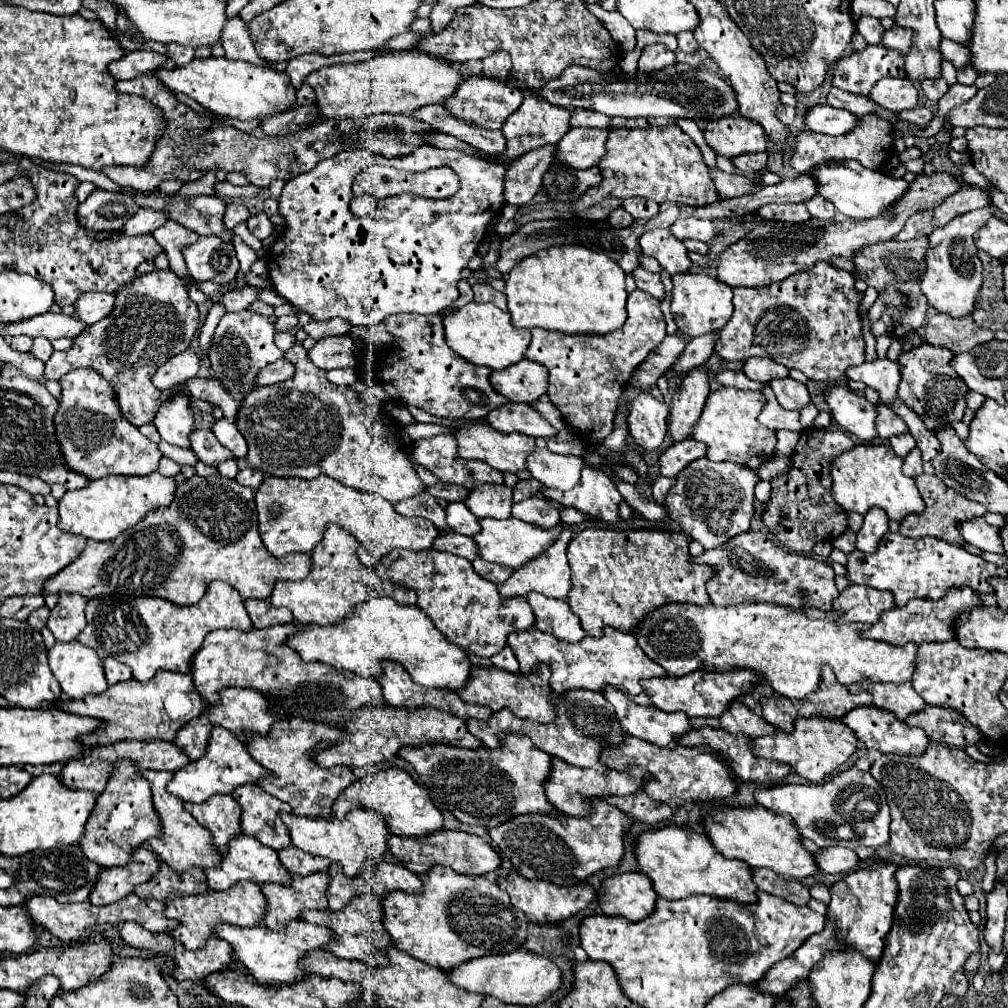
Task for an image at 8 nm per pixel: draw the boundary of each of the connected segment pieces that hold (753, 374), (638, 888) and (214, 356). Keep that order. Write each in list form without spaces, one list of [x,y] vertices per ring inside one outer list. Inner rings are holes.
[[[747,359],[743,373],[753,381],[771,383],[773,379],[785,379],[789,375],[789,369],[773,363],[771,359]]]
[[[619,873],[603,881],[599,907],[605,915],[621,915],[633,923],[647,919],[657,907],[657,893],[645,873]]]
[[[239,311],[239,313],[225,313],[223,319],[219,321],[213,335],[211,351],[209,351],[209,361],[211,367],[217,375],[217,381],[223,385],[223,389],[235,397],[243,397],[249,391],[255,391],[257,385],[257,375],[267,363],[277,361],[283,357],[283,351],[275,347],[273,343],[275,327],[269,323],[267,317],[261,317],[253,311]]]

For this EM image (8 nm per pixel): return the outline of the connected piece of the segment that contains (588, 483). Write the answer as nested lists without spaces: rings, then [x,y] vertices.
[[[585,467],[581,471],[581,481],[577,487],[565,493],[545,487],[543,495],[561,501],[565,507],[581,511],[583,515],[589,515],[595,521],[603,521],[609,525],[621,523],[619,505],[625,499],[603,471],[593,471],[591,467]]]

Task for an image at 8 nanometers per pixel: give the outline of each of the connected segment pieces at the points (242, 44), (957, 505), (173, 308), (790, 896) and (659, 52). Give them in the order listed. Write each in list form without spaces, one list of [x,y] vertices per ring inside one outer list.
[[[233,17],[227,23],[227,27],[223,29],[223,49],[225,49],[225,57],[229,61],[247,61],[247,63],[259,65],[259,67],[261,65],[263,67],[273,67],[271,61],[257,55],[247,27],[237,17]]]
[[[919,475],[917,479],[917,487],[919,487],[919,493],[925,501],[925,511],[921,515],[909,515],[905,521],[901,521],[901,527],[899,527],[899,533],[905,535],[905,537],[923,537],[923,535],[931,535],[931,537],[937,537],[937,539],[943,539],[943,541],[949,541],[957,547],[963,547],[965,545],[965,539],[961,539],[961,533],[957,531],[957,523],[963,523],[965,519],[973,519],[977,515],[985,515],[985,507],[981,507],[981,503],[975,503],[971,499],[967,499],[965,495],[959,495],[957,491],[949,489],[947,485],[943,485],[935,475]]]
[[[151,271],[137,277],[131,285],[121,287],[111,315],[95,325],[89,325],[69,351],[55,351],[45,363],[45,379],[59,381],[73,369],[95,369],[109,381],[117,395],[121,413],[135,427],[145,425],[157,413],[159,389],[153,387],[151,375],[169,357],[185,351],[199,327],[197,305],[189,299],[183,281],[173,271]]]
[[[753,869],[753,881],[757,883],[759,891],[765,891],[769,895],[775,895],[775,897],[781,897],[793,905],[807,905],[809,903],[809,889],[803,887],[801,883],[797,881],[791,881],[791,879],[785,879],[773,871],[767,871],[767,869]]]
[[[647,45],[639,57],[639,71],[653,73],[659,69],[665,69],[675,63],[675,53],[669,51],[665,45]]]

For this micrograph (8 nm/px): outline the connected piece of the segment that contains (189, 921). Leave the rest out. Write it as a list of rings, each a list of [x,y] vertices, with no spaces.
[[[249,881],[235,883],[229,891],[207,891],[205,895],[177,897],[165,905],[165,915],[169,919],[177,919],[179,927],[171,931],[171,937],[183,943],[189,949],[205,947],[207,939],[215,937],[213,927],[217,923],[229,923],[237,927],[257,927],[263,923],[263,915],[267,915],[267,903],[261,893],[261,887]]]

